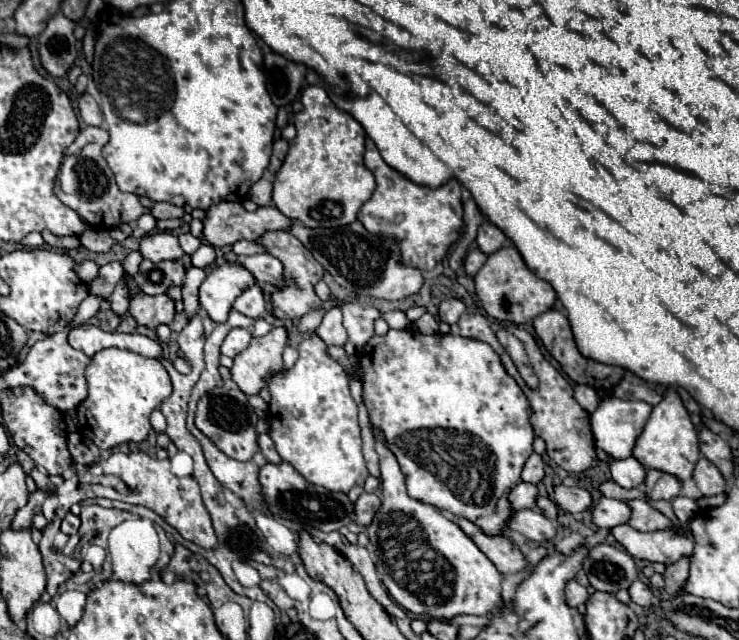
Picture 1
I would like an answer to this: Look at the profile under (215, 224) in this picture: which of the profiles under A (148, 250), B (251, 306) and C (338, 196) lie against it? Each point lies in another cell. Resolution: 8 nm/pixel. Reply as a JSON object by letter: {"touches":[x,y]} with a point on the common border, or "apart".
{"A":"apart","B":"apart","C":{"touches":[282,212]}}

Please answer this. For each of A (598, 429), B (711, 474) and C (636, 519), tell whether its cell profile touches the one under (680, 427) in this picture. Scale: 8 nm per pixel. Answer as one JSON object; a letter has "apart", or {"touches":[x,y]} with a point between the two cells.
{"A":{"touches":[641,431]},"B":{"touches":[694,466]},"C":"apart"}

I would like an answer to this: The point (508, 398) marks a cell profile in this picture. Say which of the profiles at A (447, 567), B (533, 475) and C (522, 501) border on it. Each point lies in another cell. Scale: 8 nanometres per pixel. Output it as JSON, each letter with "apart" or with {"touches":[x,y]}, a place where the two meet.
{"A":{"touches":[403,475]},"B":{"touches":[523,465]},"C":{"touches":[513,487]}}

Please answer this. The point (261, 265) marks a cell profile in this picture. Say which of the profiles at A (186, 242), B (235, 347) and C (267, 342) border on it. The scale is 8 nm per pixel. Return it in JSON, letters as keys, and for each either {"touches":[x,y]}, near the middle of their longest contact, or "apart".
{"A":"apart","B":"apart","C":"apart"}

